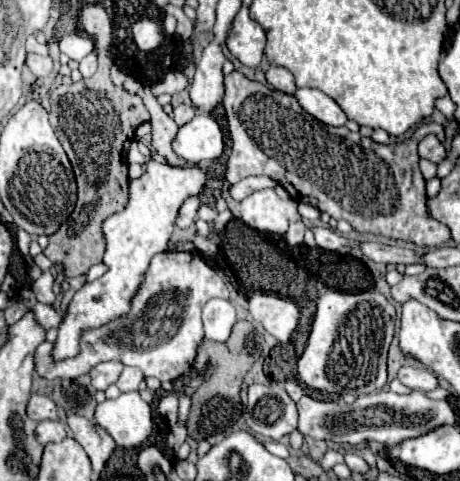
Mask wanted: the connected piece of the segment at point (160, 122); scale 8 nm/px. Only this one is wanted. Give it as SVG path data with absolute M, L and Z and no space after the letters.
M140 86L140 90L138 90L136 94L144 100L148 112L150 112L150 124L152 124L152 146L154 146L154 150L156 150L158 154L162 154L162 156L164 156L170 164L174 164L174 166L200 166L193 162L184 162L184 160L176 158L176 154L172 152L170 142L172 142L172 138L176 136L178 126L176 126L176 122L164 112L162 106L158 103L156 96L150 92L150 86Z

